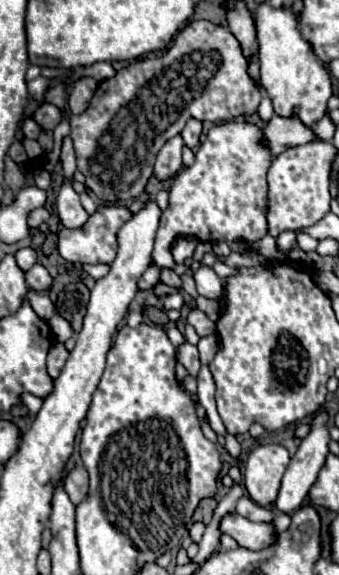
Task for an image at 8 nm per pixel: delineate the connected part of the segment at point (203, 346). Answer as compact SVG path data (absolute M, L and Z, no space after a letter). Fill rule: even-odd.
M212 334L212 336L200 338L198 350L200 350L200 362L202 364L210 364L212 358L214 358L214 354L218 352L218 336Z

